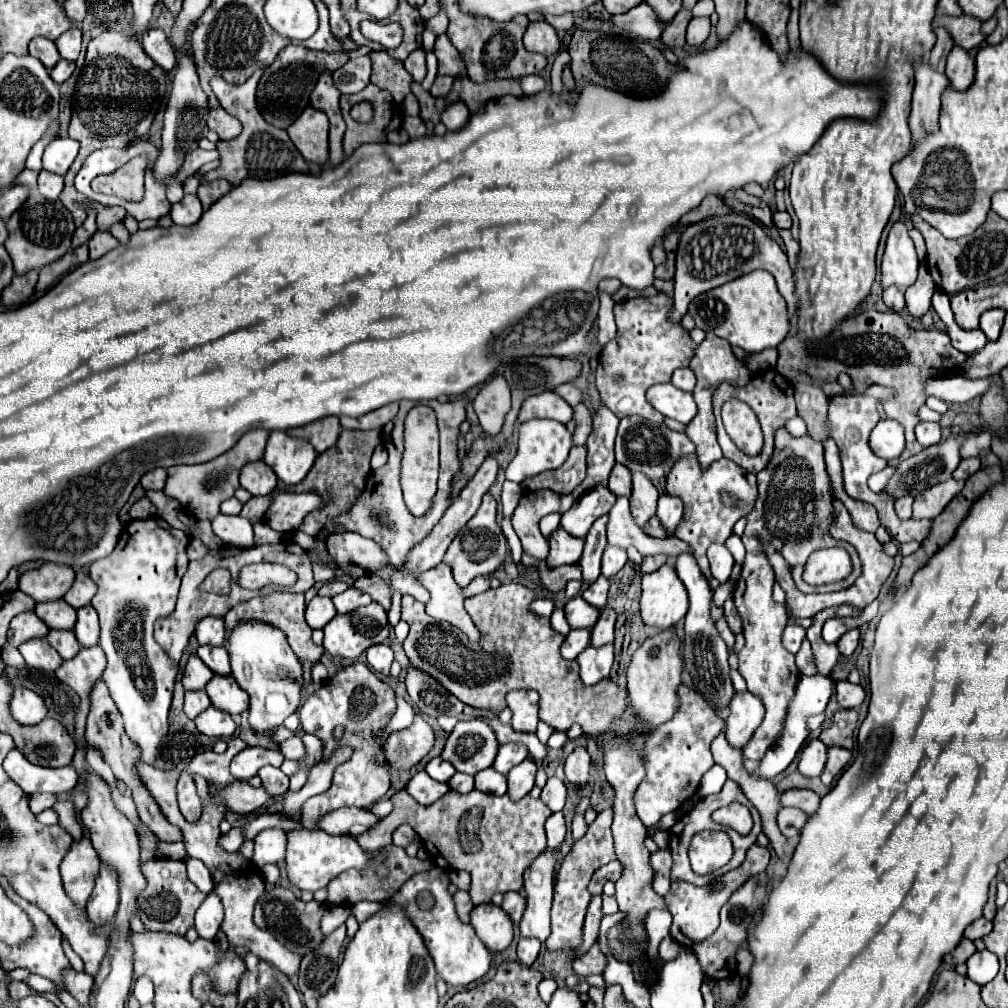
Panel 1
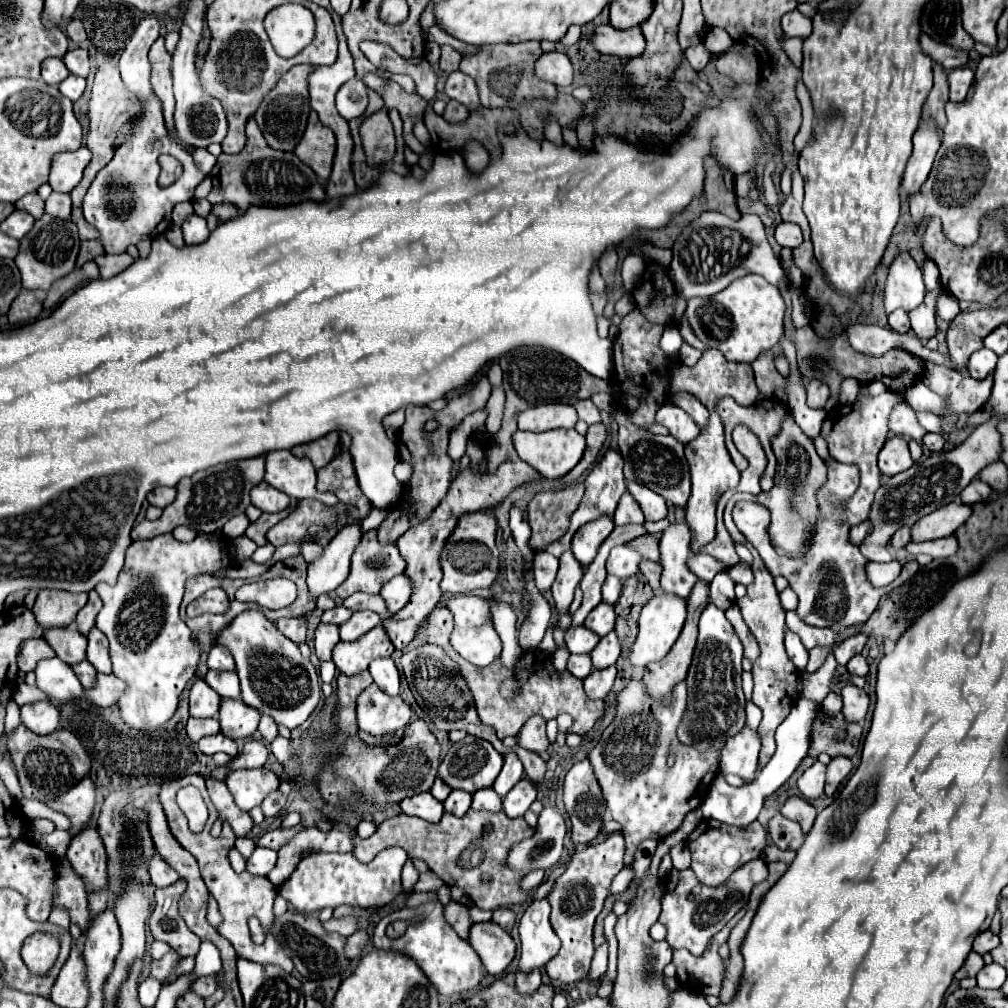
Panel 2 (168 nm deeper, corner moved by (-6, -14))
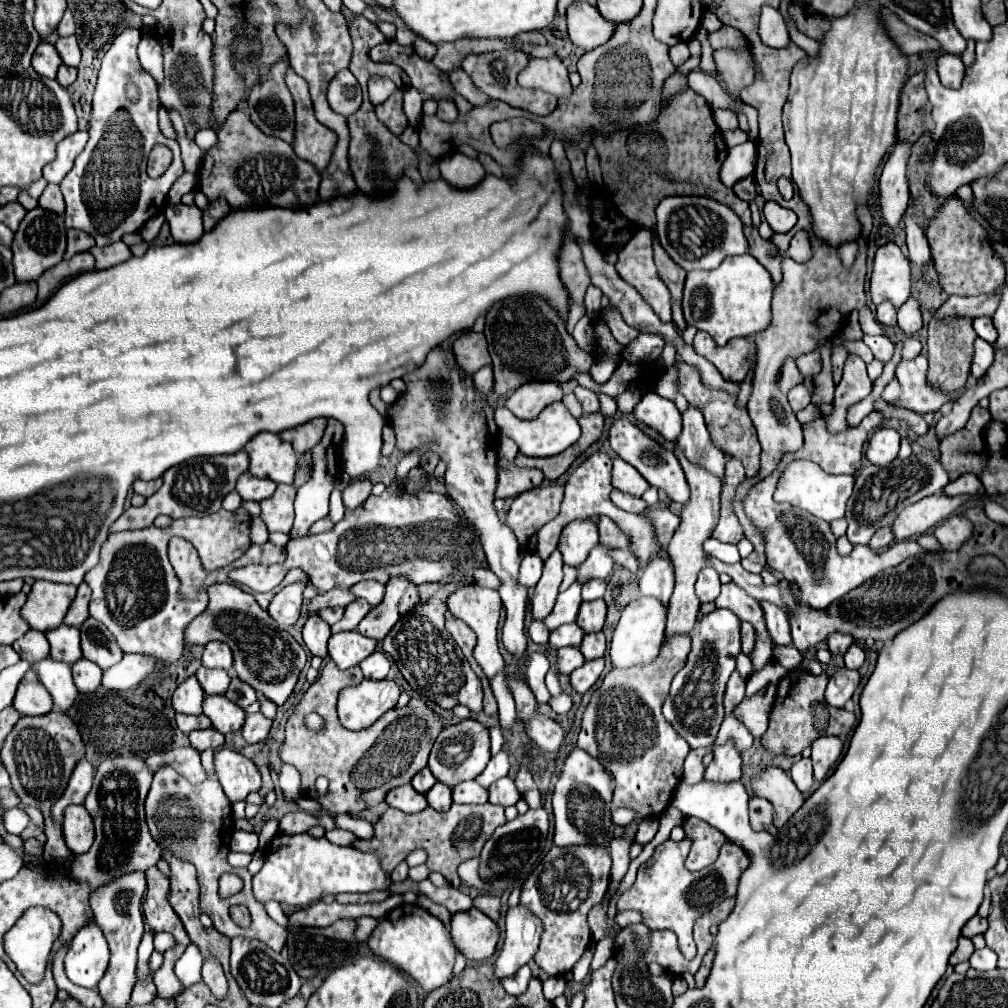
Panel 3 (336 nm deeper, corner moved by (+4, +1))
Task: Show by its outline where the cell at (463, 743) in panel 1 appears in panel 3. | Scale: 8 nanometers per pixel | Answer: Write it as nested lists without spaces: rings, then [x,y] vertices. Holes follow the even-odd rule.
[[[468,718],[468,720],[462,720],[458,724],[452,724],[452,726],[446,726],[434,746],[432,746],[432,752],[430,752],[430,760],[428,760],[428,768],[434,772],[436,780],[442,782],[442,784],[448,784],[448,786],[456,786],[464,780],[472,780],[476,776],[482,774],[482,770],[486,768],[490,760],[490,738],[488,738],[488,730]]]

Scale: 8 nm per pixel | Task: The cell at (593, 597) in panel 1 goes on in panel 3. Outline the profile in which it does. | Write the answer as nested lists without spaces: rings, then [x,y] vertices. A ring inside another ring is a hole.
[[[600,598],[592,602],[582,602],[576,622],[584,632],[600,632],[604,626],[604,618],[606,618],[606,602]]]

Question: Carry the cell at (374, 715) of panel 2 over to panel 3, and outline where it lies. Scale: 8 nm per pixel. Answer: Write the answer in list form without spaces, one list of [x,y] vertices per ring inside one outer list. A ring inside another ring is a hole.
[[[368,680],[348,686],[338,696],[338,716],[346,728],[372,726],[398,702],[400,688],[394,680]]]

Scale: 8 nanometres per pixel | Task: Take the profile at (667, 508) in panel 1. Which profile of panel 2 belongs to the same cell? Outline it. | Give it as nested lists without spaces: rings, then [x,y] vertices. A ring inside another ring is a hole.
[[[672,523],[660,539],[660,565],[662,565],[662,577],[660,577],[660,589],[670,595],[678,595],[680,599],[686,599],[696,585],[696,575],[688,571],[686,559],[690,557],[690,539],[692,533],[686,523]]]

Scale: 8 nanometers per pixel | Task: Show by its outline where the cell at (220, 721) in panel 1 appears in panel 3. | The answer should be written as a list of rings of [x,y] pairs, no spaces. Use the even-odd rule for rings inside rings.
[[[214,728],[194,730],[194,732],[190,732],[188,736],[190,736],[190,744],[192,744],[198,752],[202,752],[202,750],[206,750],[206,748],[216,750],[216,748],[220,748],[220,746],[224,744],[224,734],[220,734],[220,732],[214,730]]]

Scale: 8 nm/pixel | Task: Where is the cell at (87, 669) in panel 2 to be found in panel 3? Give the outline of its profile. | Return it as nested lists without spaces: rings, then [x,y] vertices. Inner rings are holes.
[[[86,658],[76,660],[72,664],[72,674],[74,674],[74,684],[80,692],[94,692],[100,686],[102,670]]]

